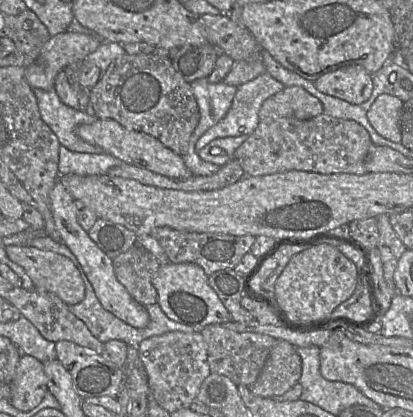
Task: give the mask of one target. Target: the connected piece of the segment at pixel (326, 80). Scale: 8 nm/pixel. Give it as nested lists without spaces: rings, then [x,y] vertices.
[[[350,65],[322,75],[314,84],[324,94],[360,105],[372,95],[373,75],[362,66]]]

